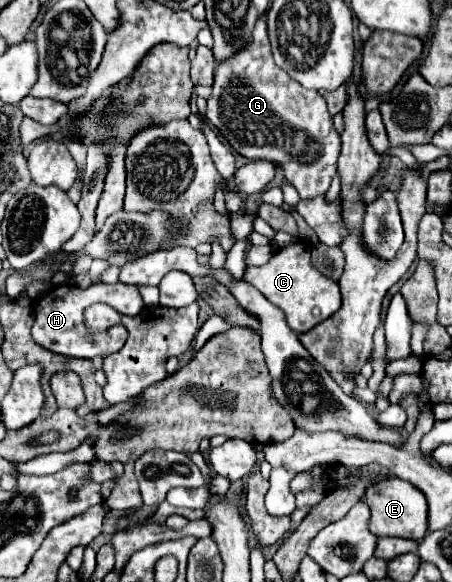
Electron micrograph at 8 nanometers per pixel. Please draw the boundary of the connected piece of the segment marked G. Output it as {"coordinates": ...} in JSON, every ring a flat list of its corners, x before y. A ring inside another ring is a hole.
{"coordinates":[[262,18,256,22,250,44,238,56,216,64,206,118,244,158,274,160,300,198,314,198,330,188,340,156,340,136,332,126,324,98,296,84,274,64]]}

